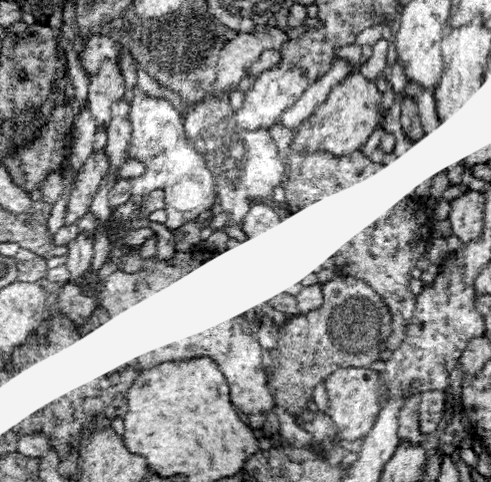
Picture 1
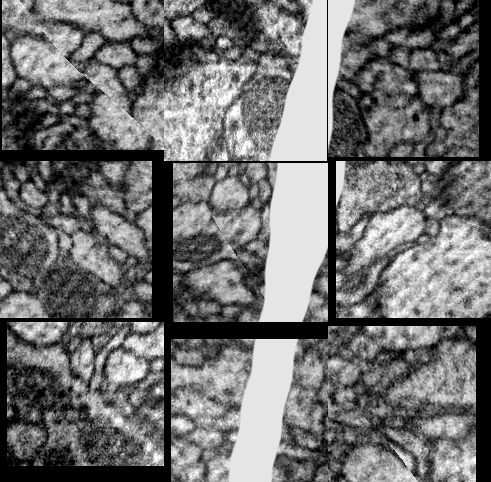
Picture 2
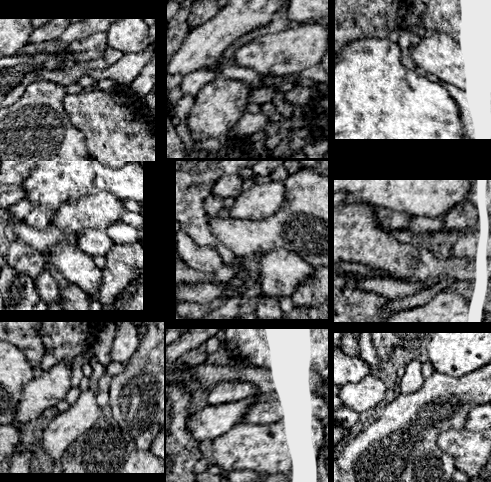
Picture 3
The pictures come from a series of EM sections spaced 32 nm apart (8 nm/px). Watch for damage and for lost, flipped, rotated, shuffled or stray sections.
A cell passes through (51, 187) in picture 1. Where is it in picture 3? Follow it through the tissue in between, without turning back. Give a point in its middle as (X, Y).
(96, 242)

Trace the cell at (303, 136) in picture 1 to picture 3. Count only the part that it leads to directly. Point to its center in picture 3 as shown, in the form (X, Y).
(216, 109)

